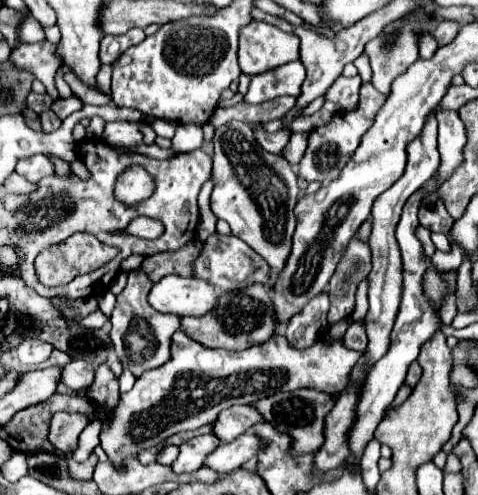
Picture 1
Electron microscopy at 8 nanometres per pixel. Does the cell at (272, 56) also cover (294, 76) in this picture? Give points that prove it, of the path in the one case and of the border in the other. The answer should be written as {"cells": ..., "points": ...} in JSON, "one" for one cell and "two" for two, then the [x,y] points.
{"cells":"two","points":[[252,77],[256,75],[261,75],[262,73],[270,72],[272,69],[282,67],[282,65],[287,65],[288,63],[301,60]]}

